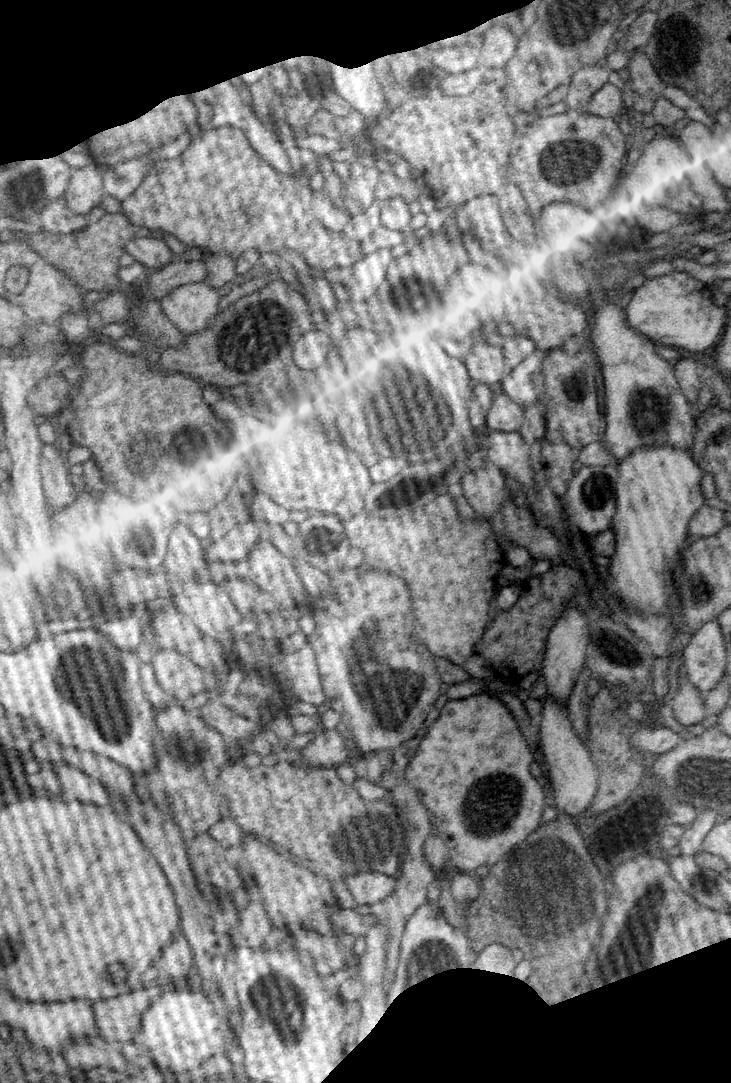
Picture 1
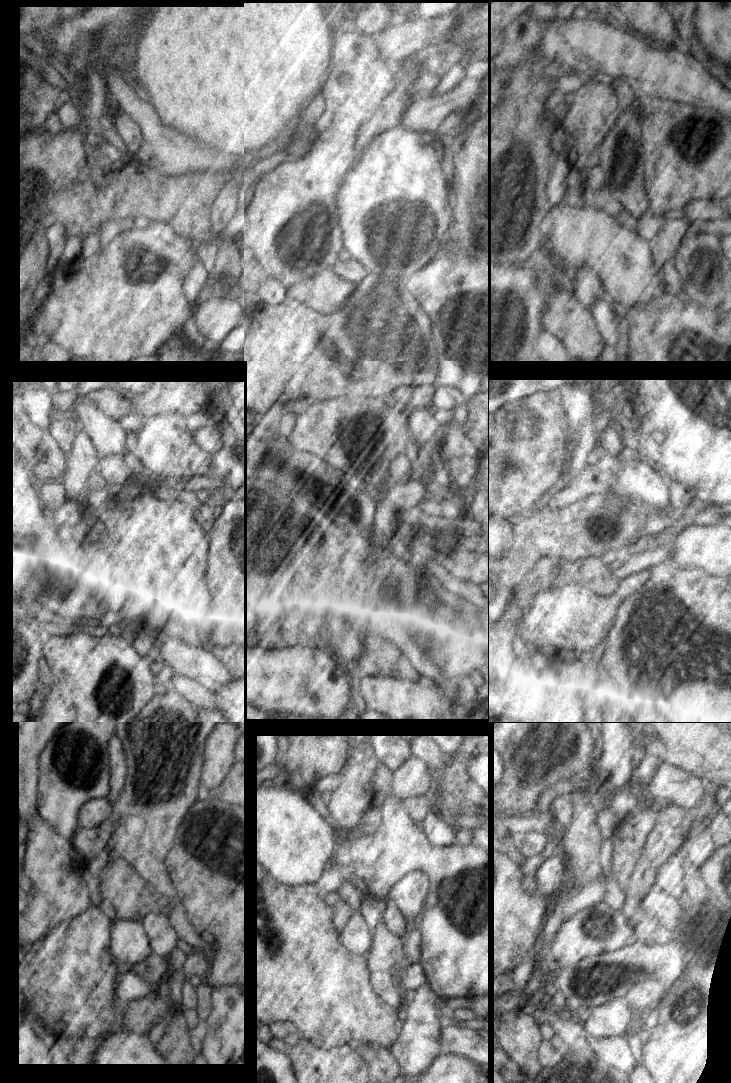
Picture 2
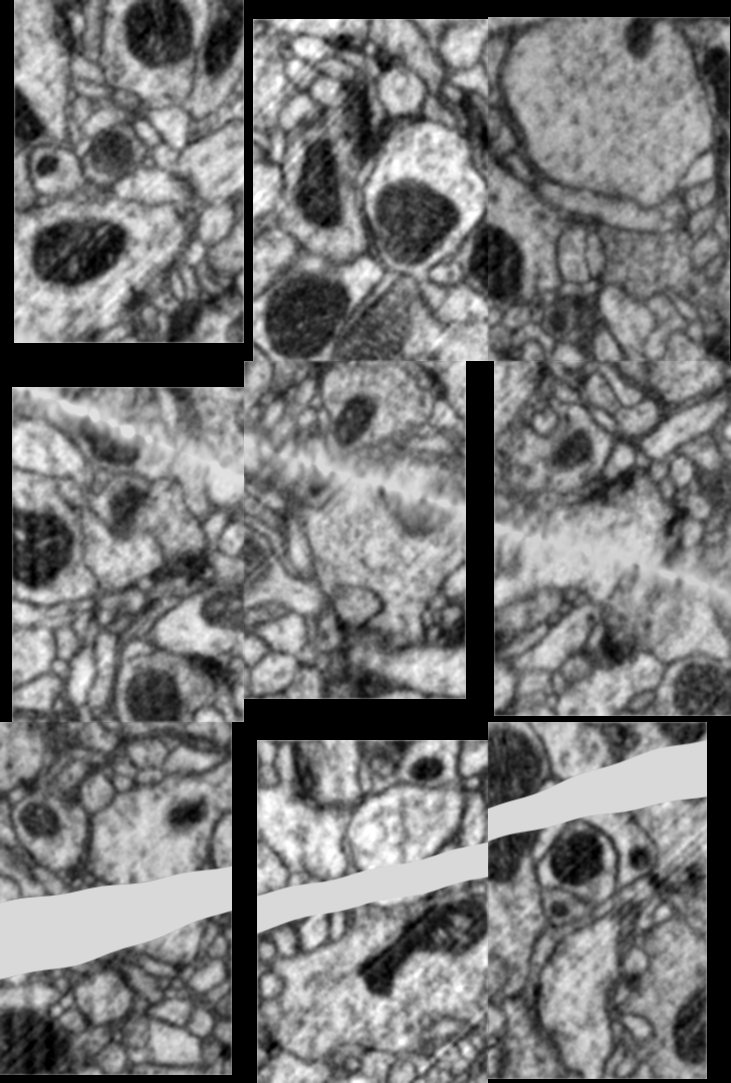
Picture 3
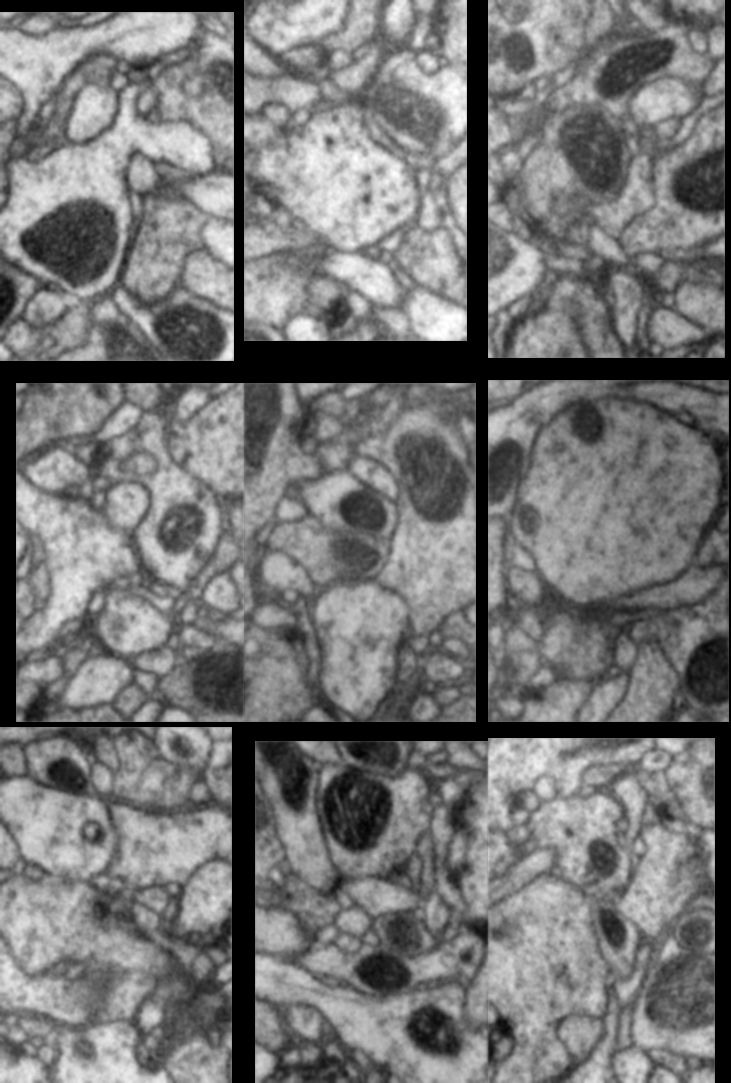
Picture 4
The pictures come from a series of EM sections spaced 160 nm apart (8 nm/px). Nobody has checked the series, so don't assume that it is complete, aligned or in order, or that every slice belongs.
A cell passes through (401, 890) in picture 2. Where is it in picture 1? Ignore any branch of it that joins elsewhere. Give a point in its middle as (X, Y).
(675, 309)

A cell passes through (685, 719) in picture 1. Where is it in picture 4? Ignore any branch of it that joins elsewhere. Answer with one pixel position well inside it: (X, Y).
(435, 554)

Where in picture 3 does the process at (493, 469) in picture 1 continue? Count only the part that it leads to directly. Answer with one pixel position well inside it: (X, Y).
(353, 606)

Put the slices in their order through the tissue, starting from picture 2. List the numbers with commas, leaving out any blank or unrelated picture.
2, 3, 4, 1

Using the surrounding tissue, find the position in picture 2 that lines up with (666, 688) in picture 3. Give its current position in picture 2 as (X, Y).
(40, 668)

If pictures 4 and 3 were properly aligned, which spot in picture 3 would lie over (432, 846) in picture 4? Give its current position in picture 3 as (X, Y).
(84, 66)

